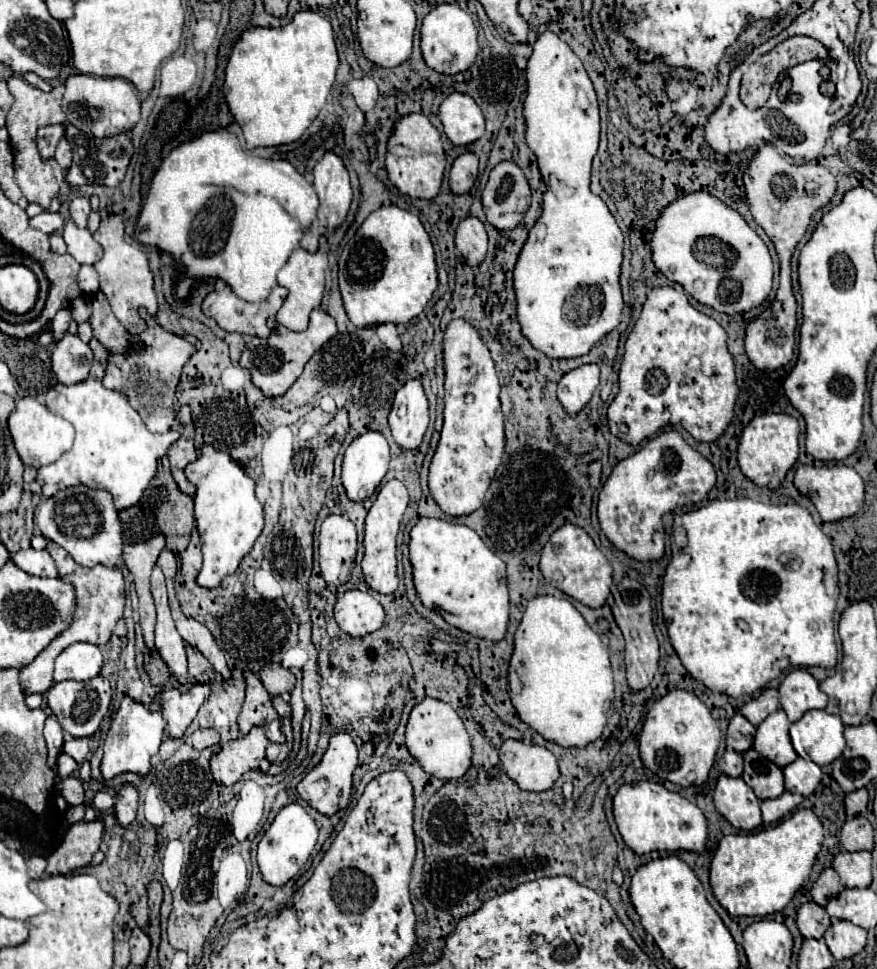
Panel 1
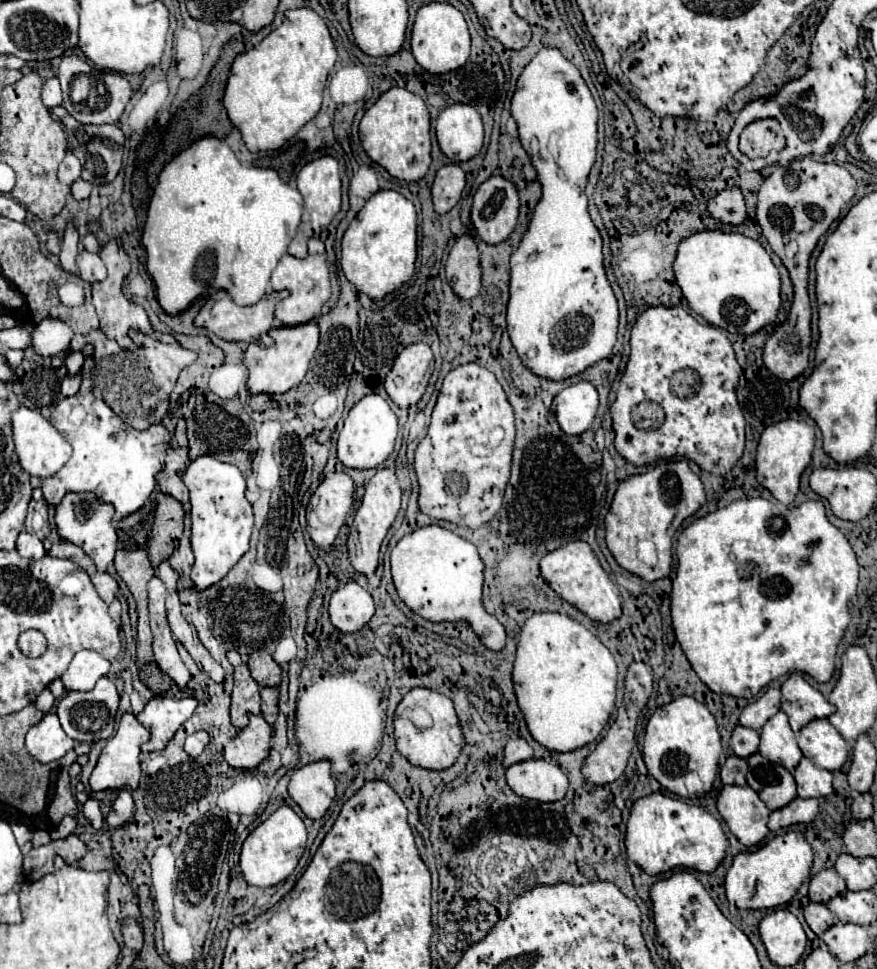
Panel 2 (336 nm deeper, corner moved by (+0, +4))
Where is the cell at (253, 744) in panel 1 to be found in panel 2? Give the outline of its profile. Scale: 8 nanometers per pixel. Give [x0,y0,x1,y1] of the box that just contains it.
[223,714,273,770]

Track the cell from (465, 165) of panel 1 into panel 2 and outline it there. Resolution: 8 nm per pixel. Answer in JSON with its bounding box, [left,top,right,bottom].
[431,166,465,214]

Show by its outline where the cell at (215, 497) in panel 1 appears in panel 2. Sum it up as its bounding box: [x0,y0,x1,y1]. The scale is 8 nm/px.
[183,456,253,590]

